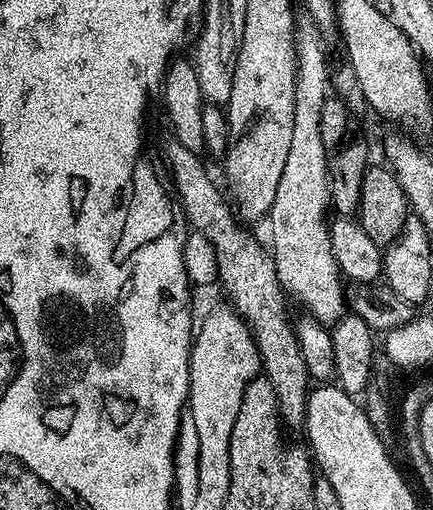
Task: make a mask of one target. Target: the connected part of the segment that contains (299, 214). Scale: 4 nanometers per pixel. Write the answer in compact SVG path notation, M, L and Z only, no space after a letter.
M298 24L297 27L297 82L295 83L295 123L291 131L291 147L287 150L287 164L279 178L279 187L275 191L275 203L271 203L267 214L269 233L273 236L271 252L279 283L286 294L293 297L305 308L304 312L313 320L329 327L341 320L347 312L347 289L341 268L337 266L335 251L331 247L329 225L325 221L325 212L330 212L329 203L329 157L327 147L321 138L321 116L323 103L331 96L331 69L325 63L325 49L321 46L323 34L316 24Z

